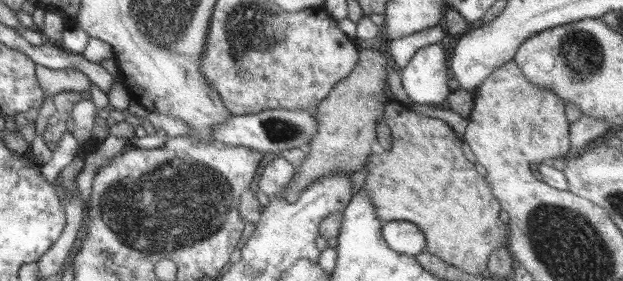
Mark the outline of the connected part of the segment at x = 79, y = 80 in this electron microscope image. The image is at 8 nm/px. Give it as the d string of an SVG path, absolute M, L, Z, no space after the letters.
M36 63L36 76L40 89L48 96L54 96L59 92L82 92L88 90L91 80L79 70L74 68L52 70L40 63Z

